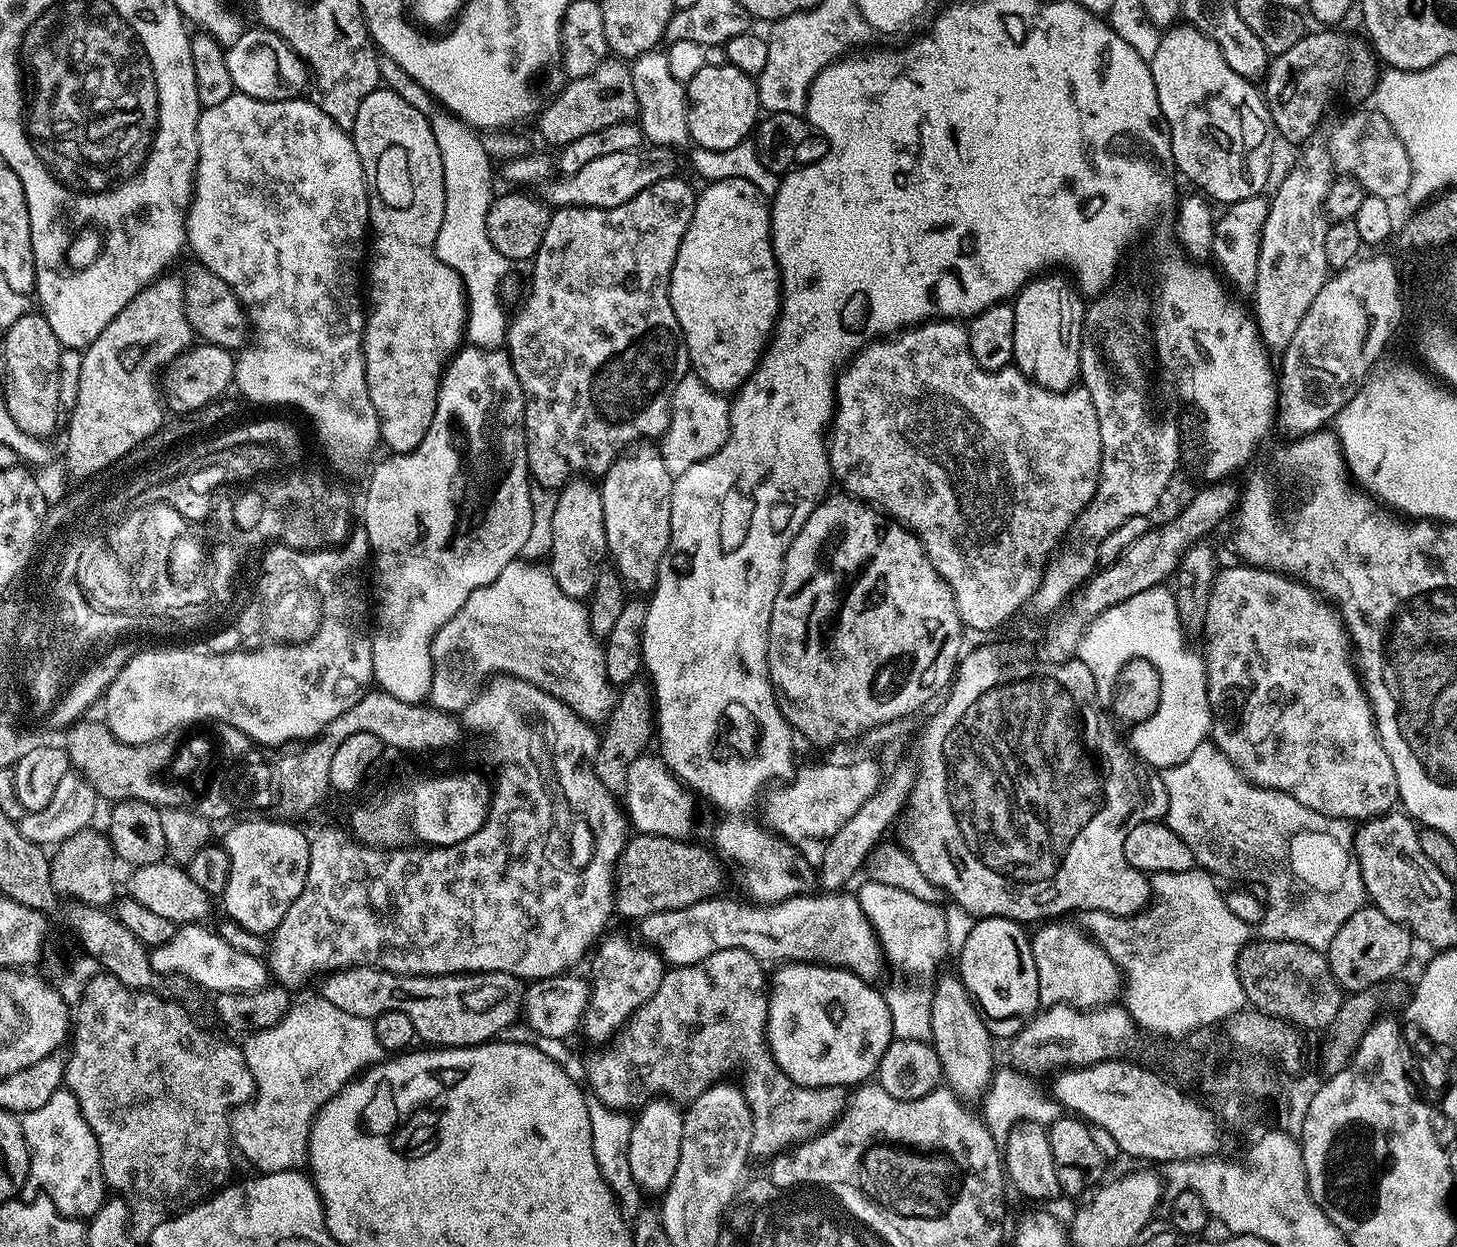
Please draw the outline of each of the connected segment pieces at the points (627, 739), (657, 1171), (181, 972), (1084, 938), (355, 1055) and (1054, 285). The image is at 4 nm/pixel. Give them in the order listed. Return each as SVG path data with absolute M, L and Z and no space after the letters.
M637 678L625 684L619 691L616 705L605 721L605 732L599 737L596 752L592 758L592 768L595 776L615 797L621 797L626 790L626 774L629 764L646 749L655 731L654 702L651 698L651 687L642 678Z
M667 1098L649 1100L635 1113L630 1130L630 1170L645 1193L663 1194L670 1186L682 1150L684 1112Z
M207 923L182 924L169 941L153 947L148 953L150 966L161 977L185 976L205 993L253 992L269 987L268 965L259 956L251 956L242 950L234 950L228 939L219 931L208 929Z
M1048 922L1035 933L1031 933L1032 953L1034 954L1034 966L1038 970L1038 994L1041 1005L1067 1006L1077 1010L1092 1010L1100 1006L1112 1006L1121 999L1122 977L1120 967L1102 950L1100 945L1088 935L1087 932L1076 928L1072 924L1060 924L1064 922Z
M322 998L308 1000L305 1004L293 1003L288 1013L274 1026L251 1033L243 1041L243 1067L256 1083L256 1095L246 1104L232 1109L230 1113L230 1136L235 1147L259 1173L291 1171L305 1163L308 1154L308 1131L316 1119L316 1113L332 1096L336 1096L346 1085L355 1080L366 1068L380 1063L386 1053L378 1046L371 1020L357 1018L338 1010L331 1002Z
M1044 274L1029 280L1016 293L1012 309L1014 366L1027 380L1046 390L1068 391L1080 379L1080 339L1084 329L1085 297L1067 275Z

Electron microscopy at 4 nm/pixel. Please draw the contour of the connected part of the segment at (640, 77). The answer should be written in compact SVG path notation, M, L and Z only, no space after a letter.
M653 50L637 56L630 67L634 78L634 94L638 109L640 131L645 141L658 148L680 150L689 143L688 134L688 93L682 80L676 77L668 56L661 50Z

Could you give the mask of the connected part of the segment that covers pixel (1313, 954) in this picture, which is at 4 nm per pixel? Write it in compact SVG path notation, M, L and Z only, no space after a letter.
M1263 938L1257 941L1257 944L1245 944L1236 963L1236 972L1240 975L1240 985L1248 1004L1264 1016L1285 1020L1305 1033L1319 1033L1328 1028L1342 1006L1345 993L1330 970L1327 955L1321 949L1298 942Z

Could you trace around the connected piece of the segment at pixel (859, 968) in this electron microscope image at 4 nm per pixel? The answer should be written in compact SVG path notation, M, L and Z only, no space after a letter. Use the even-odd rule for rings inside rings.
M847 891L824 892L791 896L777 904L762 904L757 906L752 902L738 904L734 900L720 900L713 898L703 900L694 906L686 906L682 910L666 910L656 912L653 916L646 916L639 921L639 939L645 945L651 946L659 952L665 965L679 966L681 964L697 964L710 954L718 954L718 950L746 950L757 956L761 962L776 960L775 962L816 962L834 968L847 968L849 972L860 976L869 982L875 981L875 976L886 968L884 952L876 937L876 931L870 926L866 914L860 909L860 901L855 895L847 896ZM869 948L872 953L865 958L864 964L860 961L860 952Z

